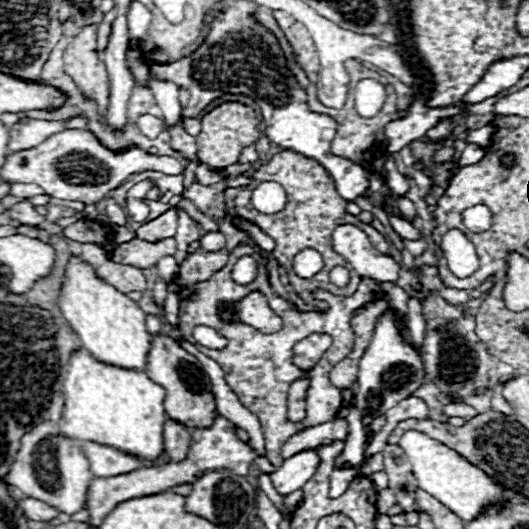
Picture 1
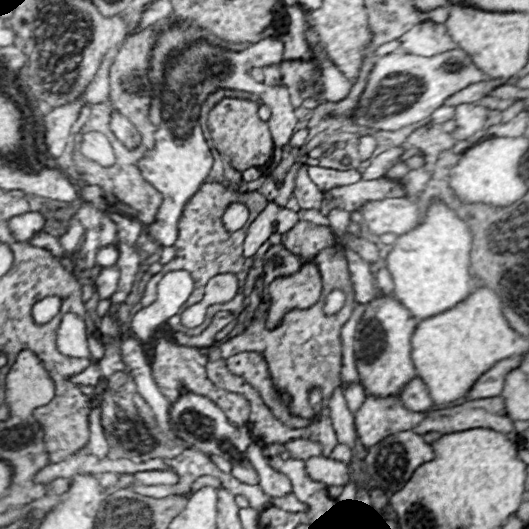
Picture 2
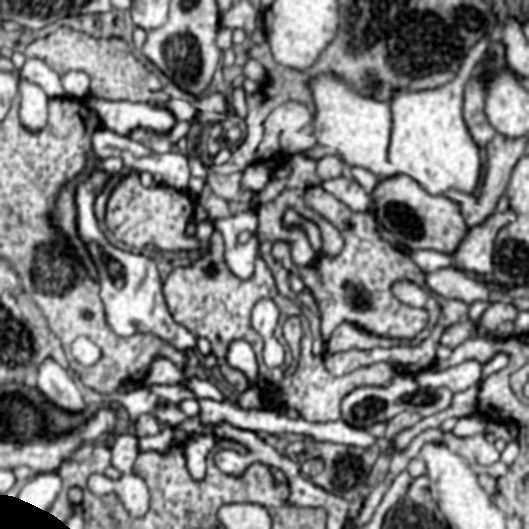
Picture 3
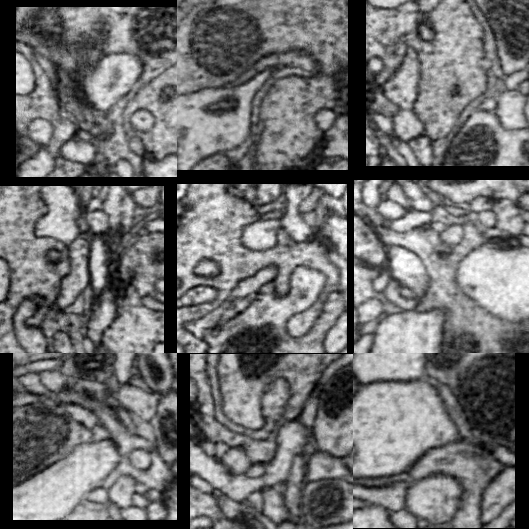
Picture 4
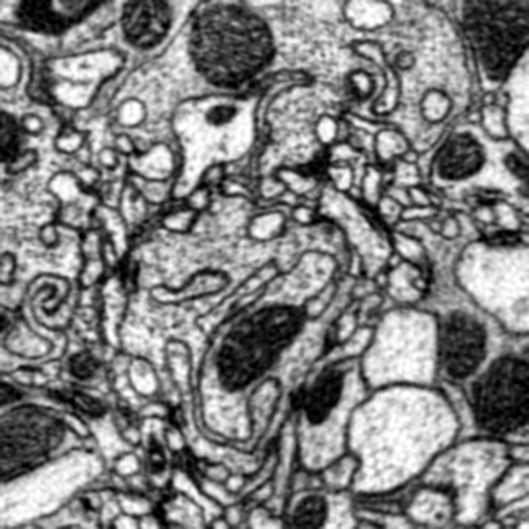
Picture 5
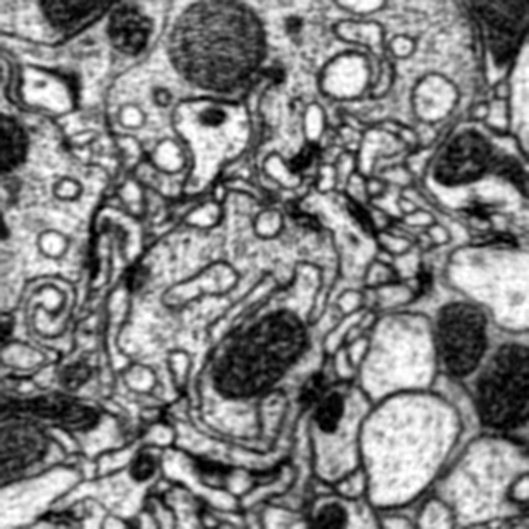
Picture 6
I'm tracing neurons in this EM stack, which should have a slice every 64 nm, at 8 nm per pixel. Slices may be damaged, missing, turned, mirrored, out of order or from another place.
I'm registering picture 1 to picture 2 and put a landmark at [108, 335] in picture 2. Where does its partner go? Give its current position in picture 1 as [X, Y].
[426, 265]

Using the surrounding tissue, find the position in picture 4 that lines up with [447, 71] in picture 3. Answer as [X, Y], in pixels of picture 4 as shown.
[469, 424]

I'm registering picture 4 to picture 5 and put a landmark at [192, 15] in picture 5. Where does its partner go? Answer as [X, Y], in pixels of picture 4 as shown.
[181, 14]

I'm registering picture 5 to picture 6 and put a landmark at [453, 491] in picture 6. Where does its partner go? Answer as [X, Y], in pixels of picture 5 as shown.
[448, 485]

